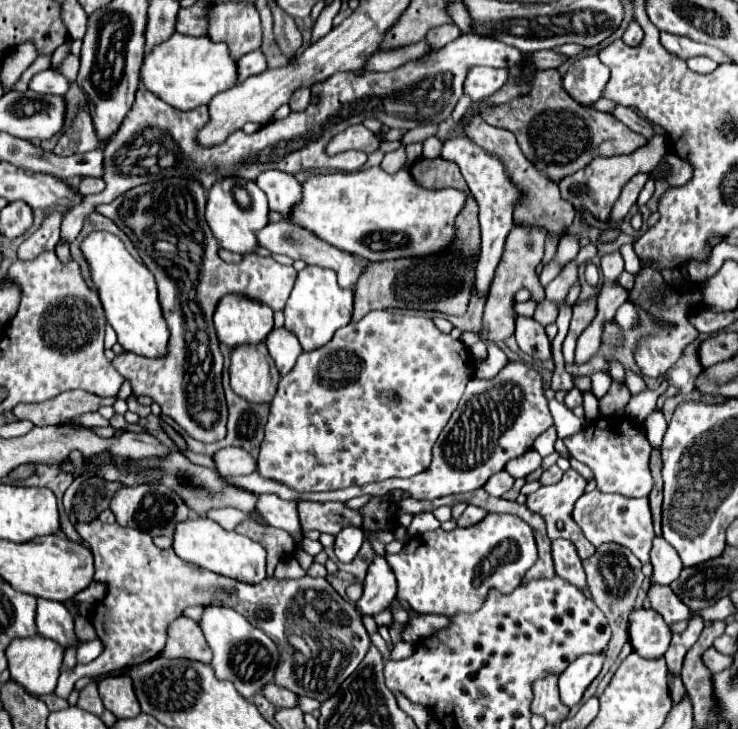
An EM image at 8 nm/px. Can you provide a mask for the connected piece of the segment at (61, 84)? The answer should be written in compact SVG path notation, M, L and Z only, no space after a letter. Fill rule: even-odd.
M46 69L42 73L36 73L32 77L32 81L30 81L30 89L32 91L48 93L48 95L52 95L52 93L54 95L64 95L70 89L70 85L72 83L62 73L54 71L54 69Z

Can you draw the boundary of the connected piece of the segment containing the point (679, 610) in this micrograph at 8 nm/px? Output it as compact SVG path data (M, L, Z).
M668 585L666 587L650 587L648 597L650 597L652 609L664 617L668 627L672 627L678 621L686 621L690 617L690 609L674 595L674 591Z

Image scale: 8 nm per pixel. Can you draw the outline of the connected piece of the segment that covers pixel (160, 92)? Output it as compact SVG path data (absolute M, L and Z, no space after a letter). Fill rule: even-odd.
M174 33L146 55L140 79L148 91L154 91L166 103L180 111L192 111L200 105L208 105L216 93L234 87L238 79L238 65L226 43L214 43L210 37L186 37Z

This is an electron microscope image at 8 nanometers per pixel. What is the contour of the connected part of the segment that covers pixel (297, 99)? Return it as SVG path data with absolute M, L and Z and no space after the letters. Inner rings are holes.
M298 89L294 91L292 99L290 99L290 111L306 111L308 107L308 101L310 101L310 89Z

